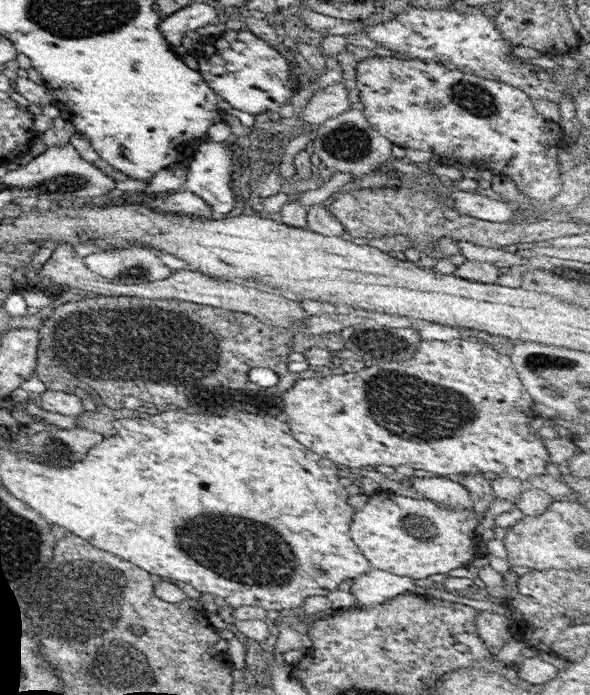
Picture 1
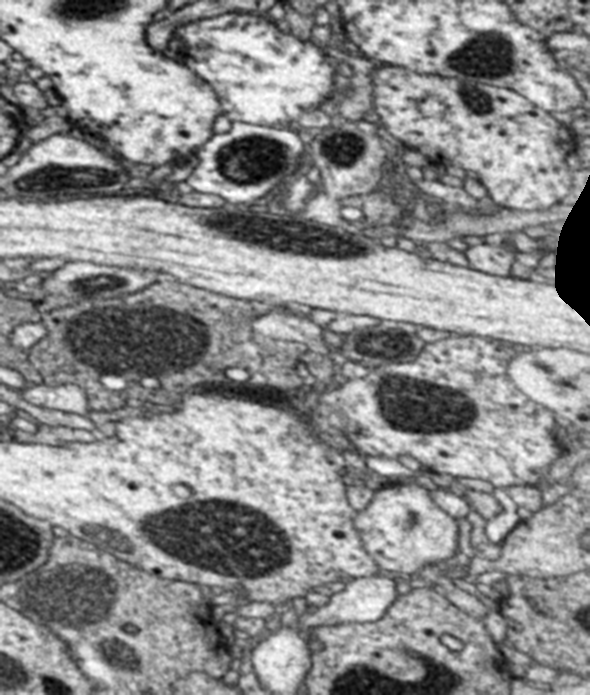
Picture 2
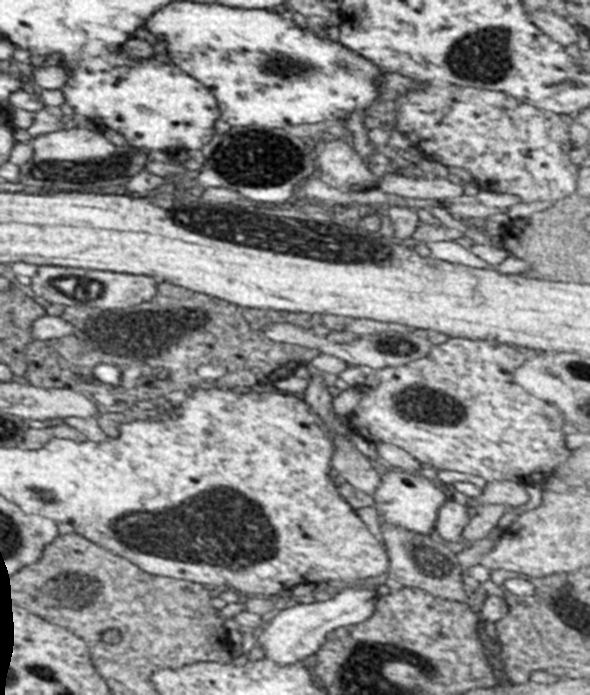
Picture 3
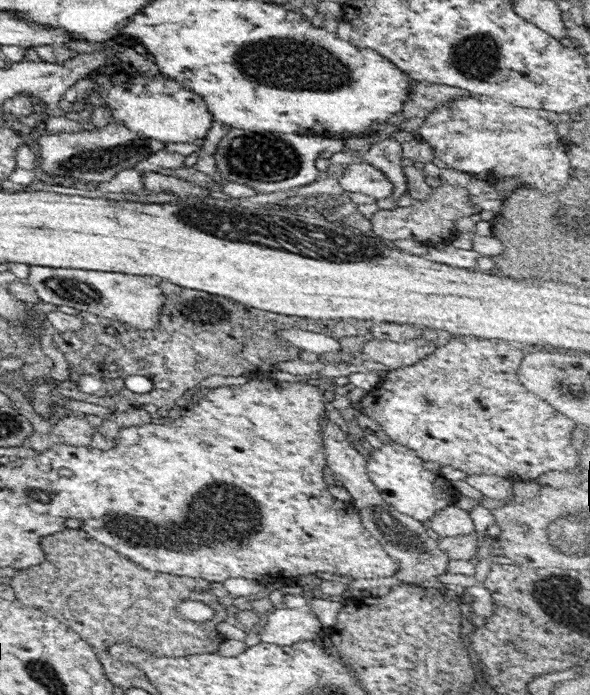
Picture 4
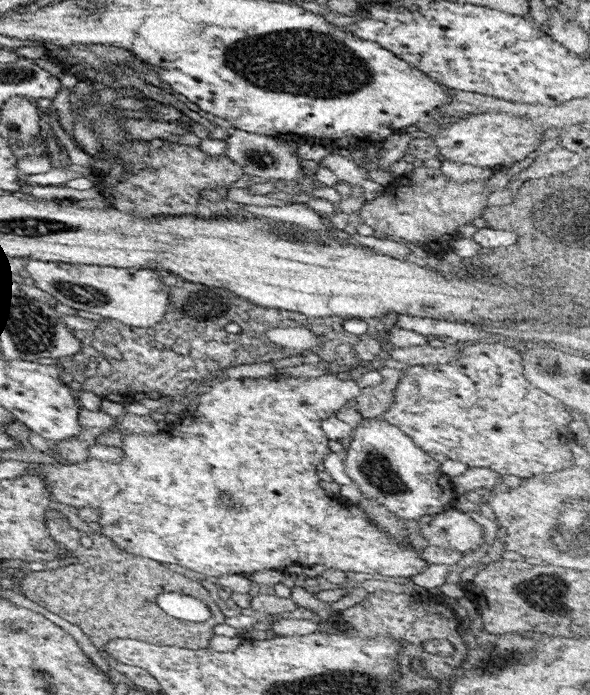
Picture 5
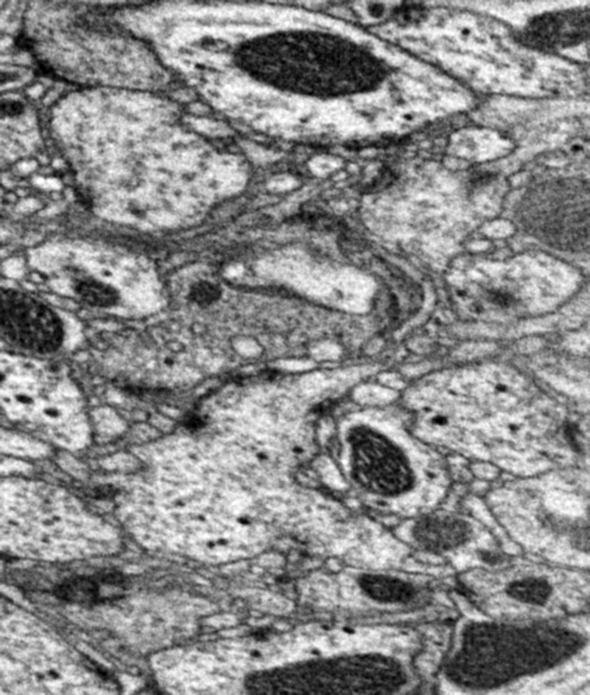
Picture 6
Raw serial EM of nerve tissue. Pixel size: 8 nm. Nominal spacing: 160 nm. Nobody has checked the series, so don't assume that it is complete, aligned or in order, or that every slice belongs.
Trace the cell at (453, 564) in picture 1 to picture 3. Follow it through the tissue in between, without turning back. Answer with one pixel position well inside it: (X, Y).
(404, 498)

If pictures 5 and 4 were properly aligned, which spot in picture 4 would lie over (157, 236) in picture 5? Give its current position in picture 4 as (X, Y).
(157, 236)

